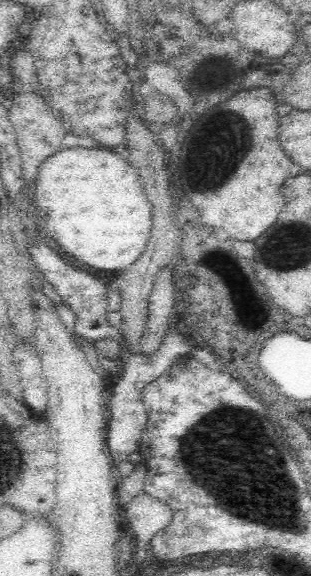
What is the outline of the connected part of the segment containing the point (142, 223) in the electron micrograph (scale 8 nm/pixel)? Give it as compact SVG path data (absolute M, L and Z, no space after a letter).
M99 146L94 147L73 147L73 149L63 149L50 155L47 158L45 163L42 163L40 167L43 167L43 179L39 179L37 175L36 181L39 181L37 185L34 186L35 193L32 193L32 196L35 197L35 201L37 201L37 207L39 207L39 211L43 211L43 213L39 213L39 217L41 217L41 225L39 227L43 227L45 229L45 233L51 237L51 239L55 239L57 241L57 245L61 245L63 249L65 249L65 253L69 253L69 255L73 255L73 257L77 257L79 261L83 261L83 263L87 263L87 265L91 265L91 267L97 267L97 269L101 269L101 271L122 271L125 272L125 267L129 267L131 263L135 263L137 261L137 257L141 257L141 253L145 251L145 247L147 245L147 241L149 241L149 235L151 235L151 203L147 201L147 197L145 197L145 191L143 191L143 185L141 185L141 181L139 181L139 177L137 177L137 173L135 173L135 169L125 161L125 159L121 159L119 155L115 155L115 153L109 153L109 151L103 151L103 149L99 149Z

